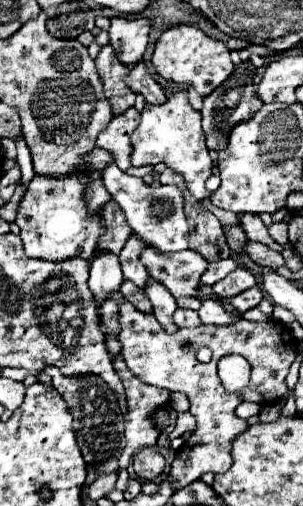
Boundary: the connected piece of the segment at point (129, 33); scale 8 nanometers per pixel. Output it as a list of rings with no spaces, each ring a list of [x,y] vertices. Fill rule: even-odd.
[[[114,17],[110,25],[110,45],[114,47],[118,59],[126,65],[134,65],[142,59],[146,45],[148,45],[148,33],[150,33],[150,19],[124,19]]]

